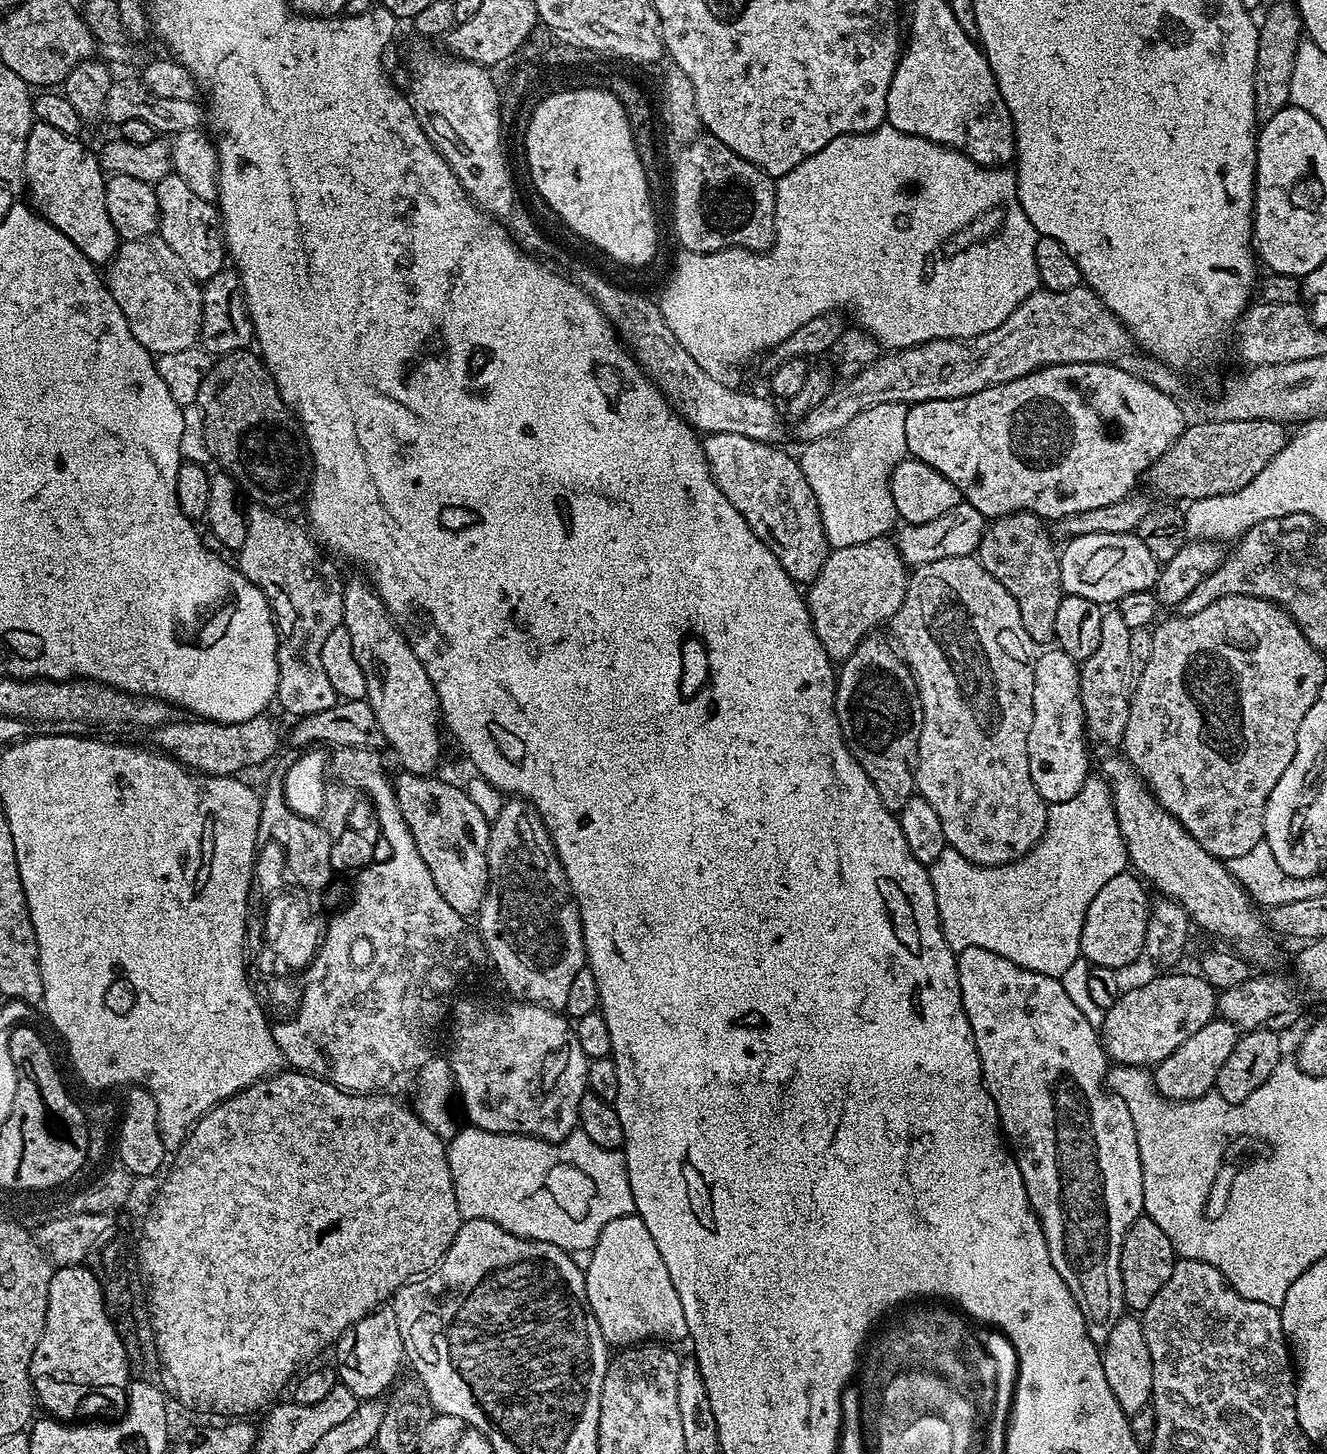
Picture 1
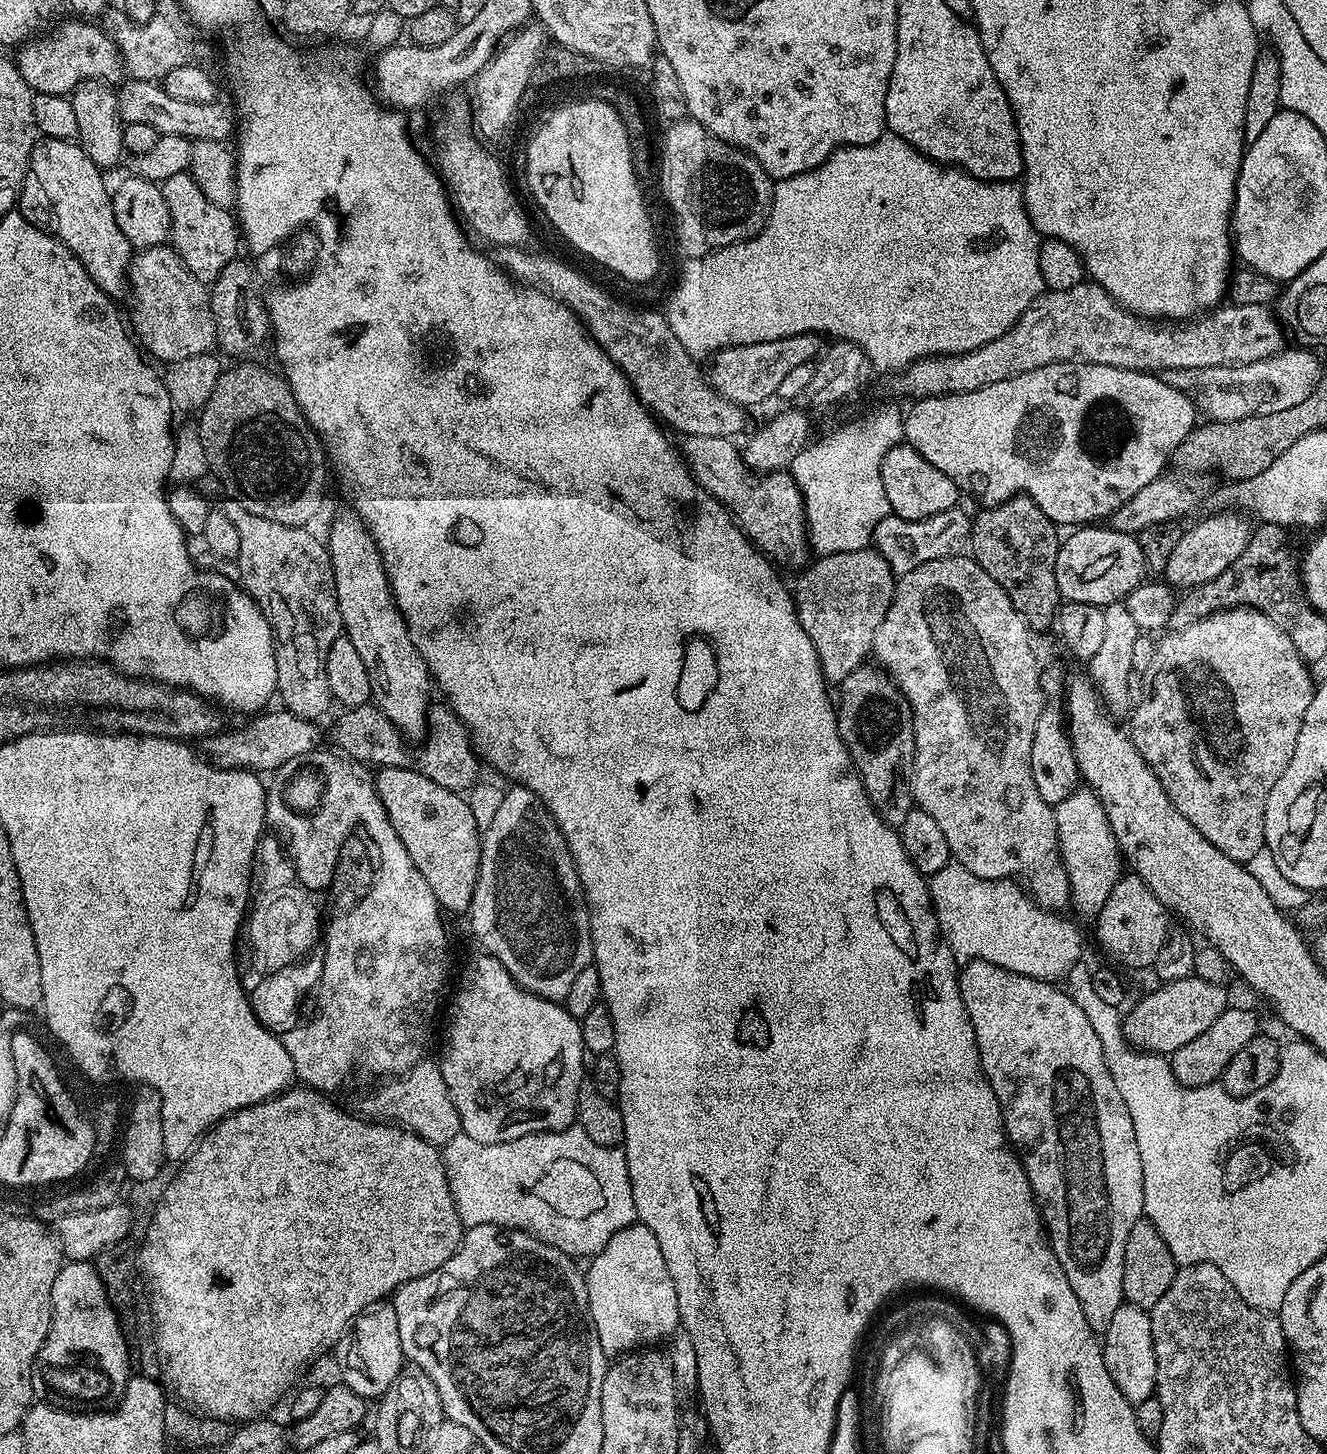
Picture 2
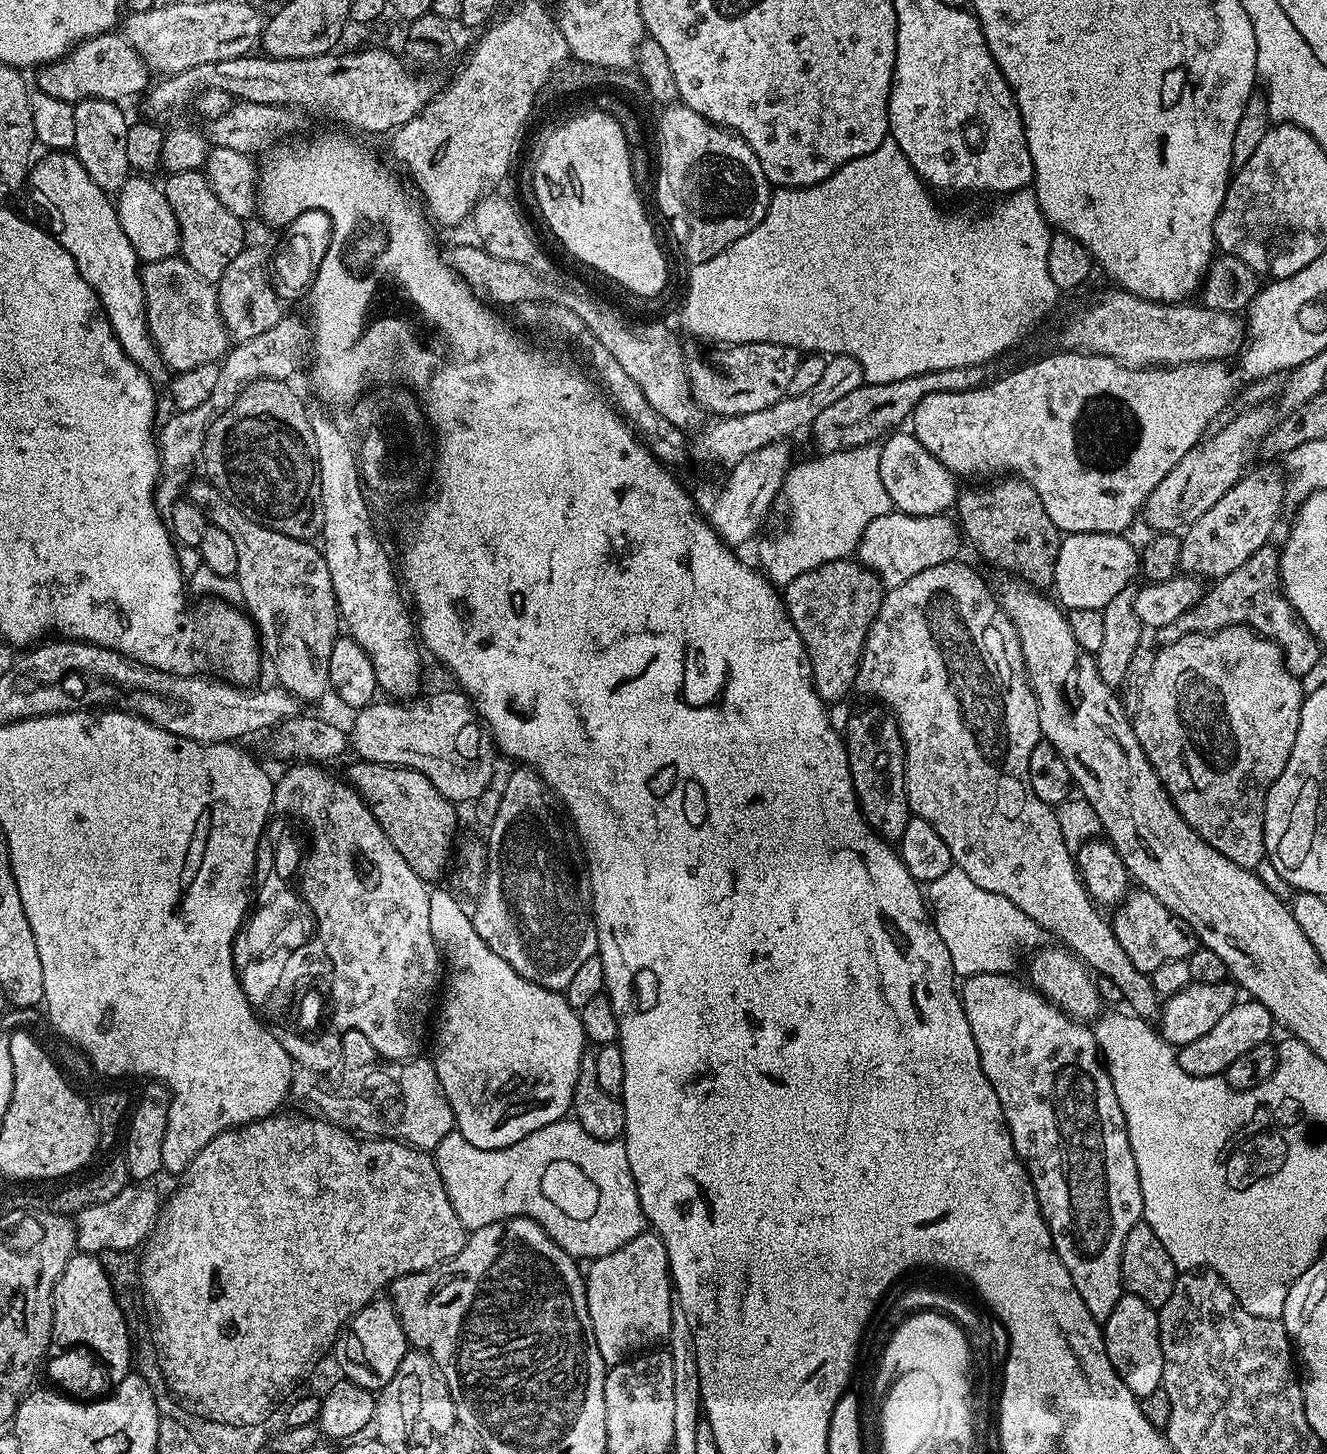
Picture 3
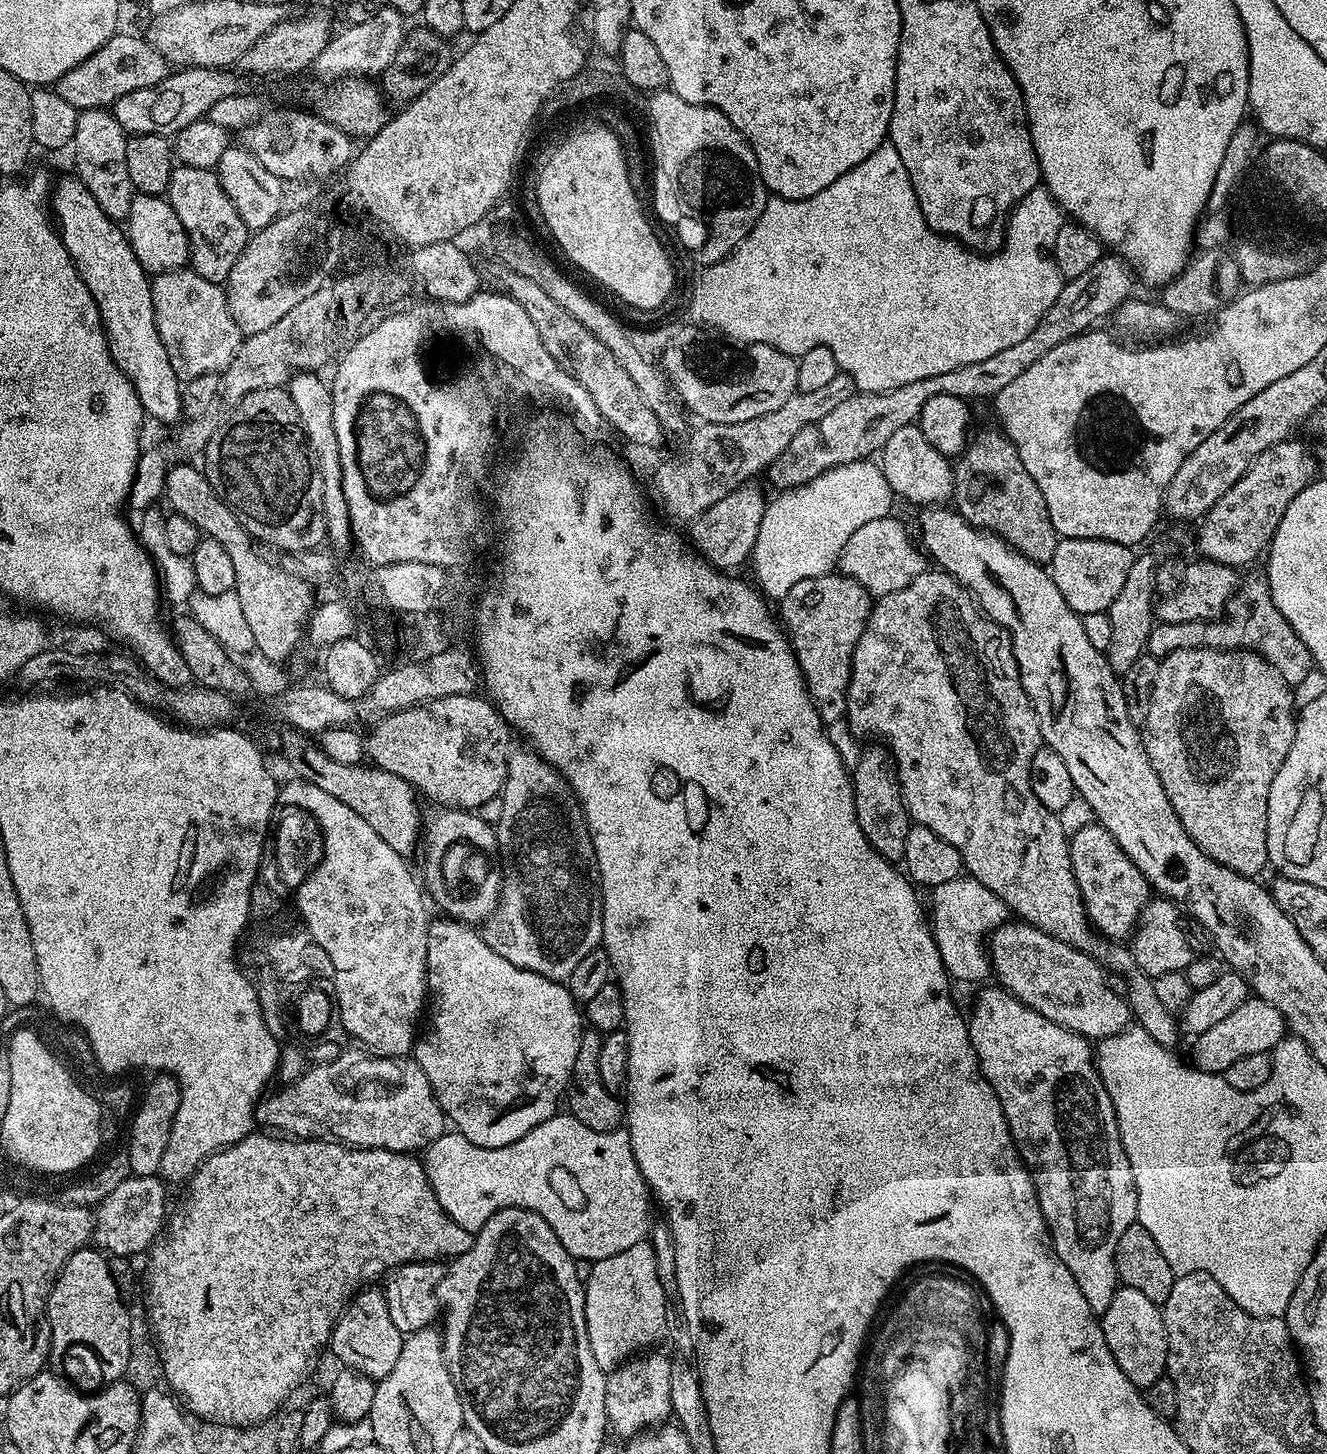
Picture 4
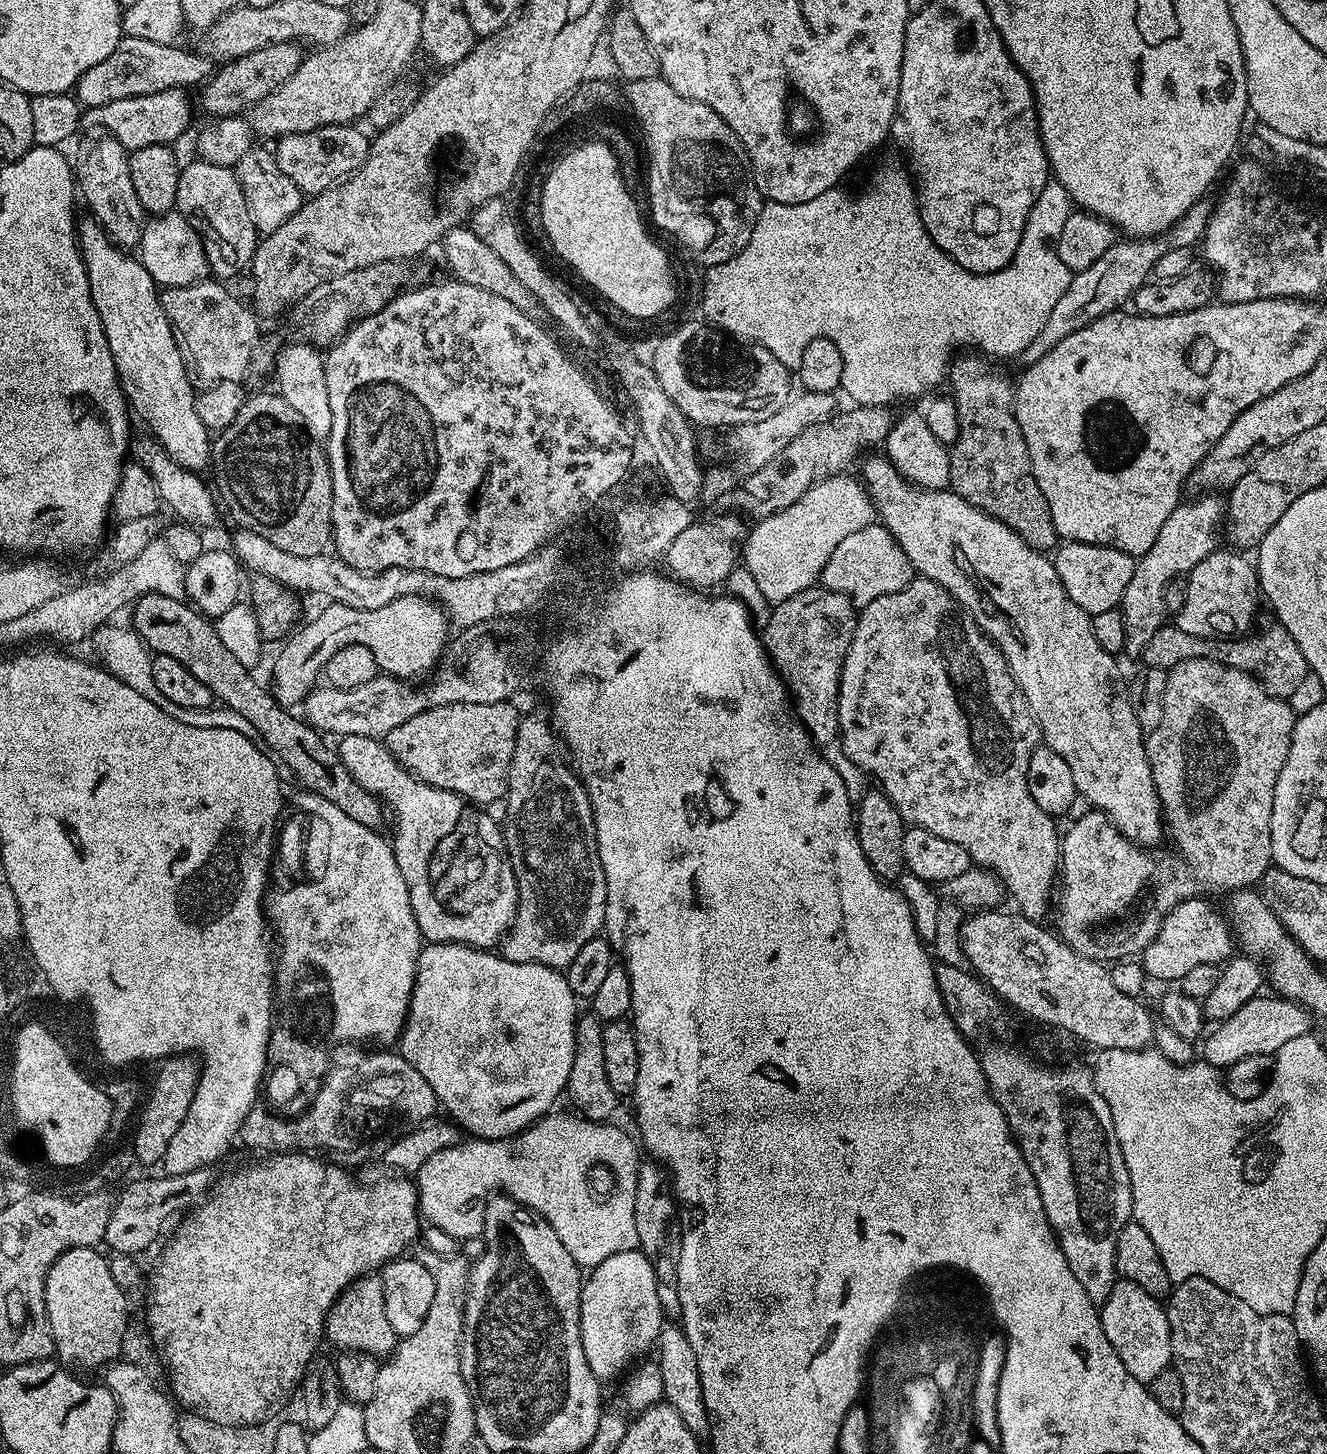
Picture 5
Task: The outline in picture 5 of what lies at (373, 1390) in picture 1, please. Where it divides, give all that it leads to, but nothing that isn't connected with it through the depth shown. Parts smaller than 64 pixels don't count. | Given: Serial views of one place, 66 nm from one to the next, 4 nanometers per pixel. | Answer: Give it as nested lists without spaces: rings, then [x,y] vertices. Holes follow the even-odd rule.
[[[369,1274],[361,1276],[332,1303],[332,1308],[328,1312],[326,1321],[326,1336],[327,1339],[332,1339],[340,1347],[340,1350],[344,1352],[365,1352],[367,1356],[375,1356],[377,1358],[391,1356],[398,1343],[398,1333],[394,1330],[394,1326],[390,1326],[390,1322],[386,1318],[384,1282],[379,1275]]]

